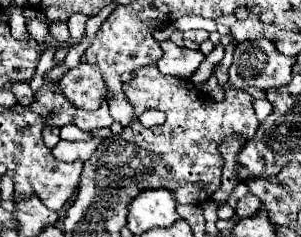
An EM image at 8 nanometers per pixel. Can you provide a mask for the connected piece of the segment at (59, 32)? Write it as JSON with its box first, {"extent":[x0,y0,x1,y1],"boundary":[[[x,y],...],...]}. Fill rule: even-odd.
{"extent":[48,21,70,41],"boundary":[[[52,21],[52,23],[48,25],[48,29],[50,29],[50,33],[52,33],[58,41],[68,41],[68,39],[70,39],[64,21]]]}

